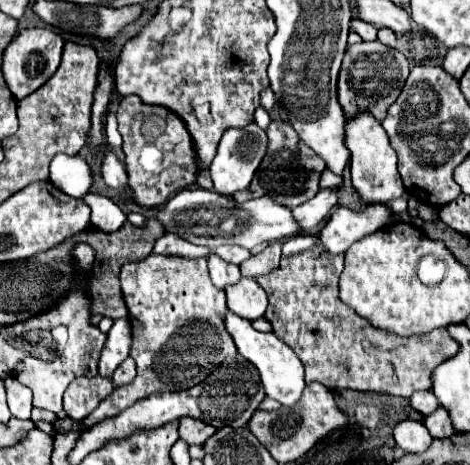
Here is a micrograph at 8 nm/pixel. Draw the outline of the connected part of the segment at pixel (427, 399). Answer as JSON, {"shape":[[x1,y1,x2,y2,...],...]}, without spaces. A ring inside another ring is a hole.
{"shape":[[417,391,409,397,409,401,411,401,411,407,415,411,419,411,423,417,427,417,429,413,433,413,439,407,439,403,431,391]]}

